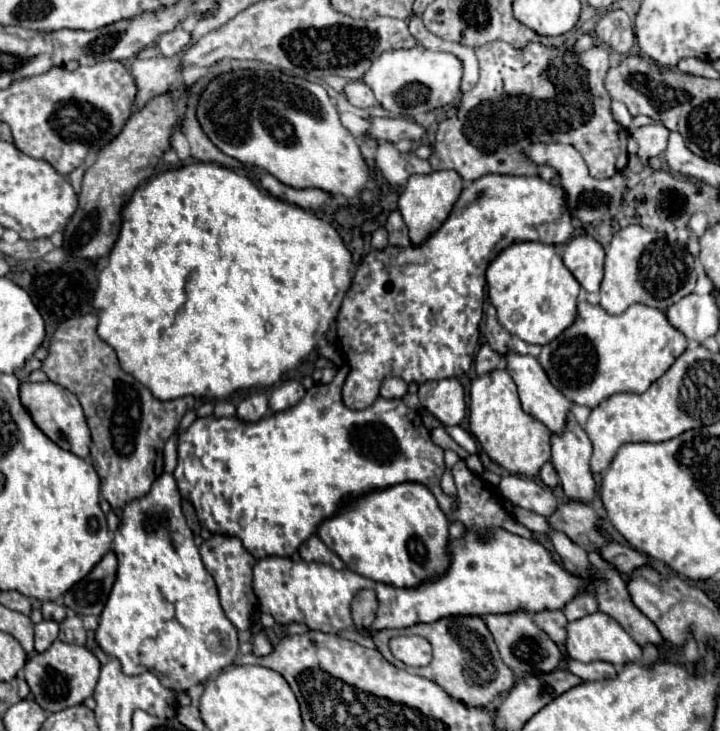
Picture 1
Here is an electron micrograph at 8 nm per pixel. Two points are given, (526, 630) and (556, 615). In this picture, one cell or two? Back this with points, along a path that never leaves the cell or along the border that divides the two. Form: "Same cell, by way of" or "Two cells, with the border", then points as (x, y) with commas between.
Two cells, with the border (532, 615), (533, 622), (560, 647)

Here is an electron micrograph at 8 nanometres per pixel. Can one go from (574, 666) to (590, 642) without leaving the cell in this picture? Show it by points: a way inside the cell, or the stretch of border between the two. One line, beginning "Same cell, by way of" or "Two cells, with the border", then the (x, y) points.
Two cells, with the border (570, 659), (578, 660), (579, 662), (584, 663), (594, 661), (610, 662), (611, 664), (614, 664), (617, 668), (619, 668)

